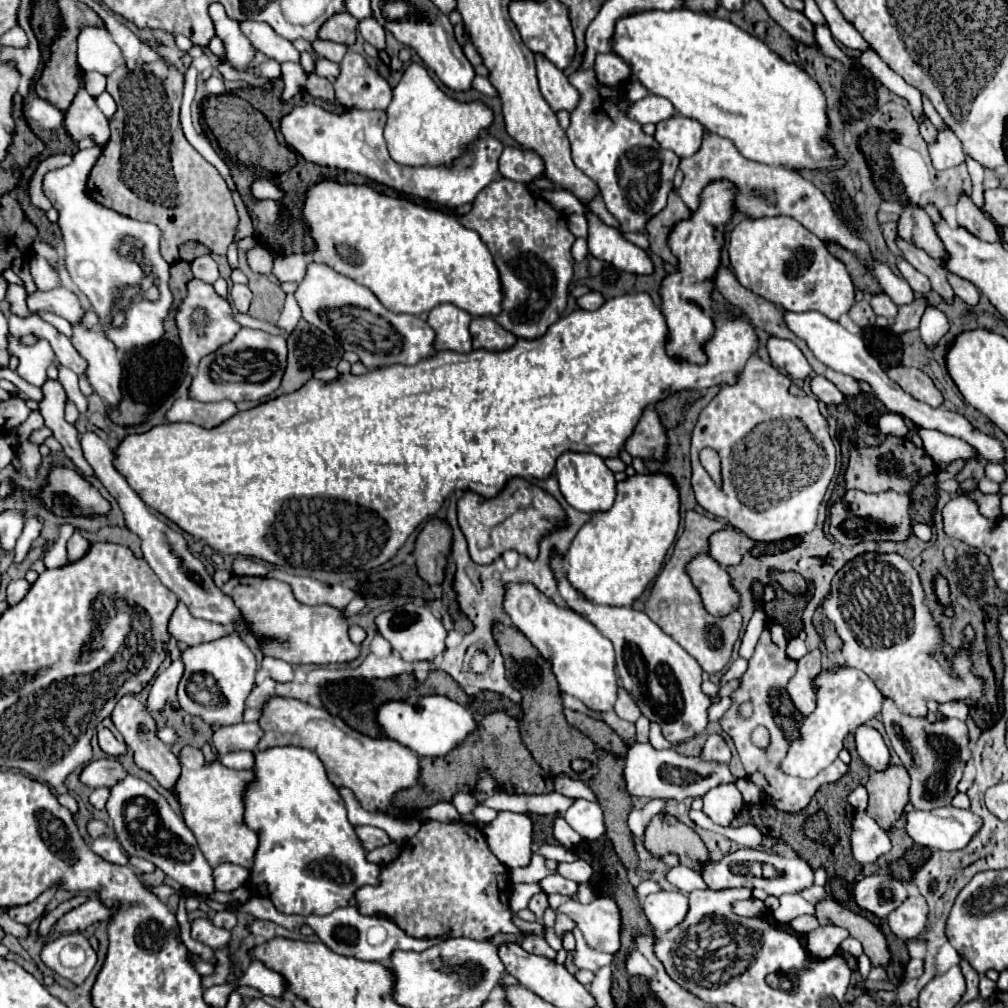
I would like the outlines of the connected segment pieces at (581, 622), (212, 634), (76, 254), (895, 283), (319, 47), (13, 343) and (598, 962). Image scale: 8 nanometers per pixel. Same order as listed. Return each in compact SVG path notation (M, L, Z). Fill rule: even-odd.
M512 584L506 586L504 608L514 626L552 662L552 670L560 682L560 690L576 696L594 712L608 712L618 698L618 674L614 662L612 642L598 632L598 628L584 616L570 608L558 608L548 602L534 586Z
M178 602L178 608L172 614L172 622L168 624L168 632L178 640L188 646L198 646L204 642L214 642L218 638L224 638L230 634L232 628L220 626L214 622L204 622L198 618L192 618L188 608Z
M86 148L78 150L74 154L74 162L70 166L52 170L44 176L44 194L52 202L52 206L60 214L60 230L64 234L64 268L70 274L76 288L88 298L92 308L96 310L100 324L108 336L112 338L112 324L108 322L110 310L114 308L116 298L122 294L128 286L138 286L146 272L150 270L156 278L156 286L160 294L170 294L168 278L170 278L170 264L160 256L160 228L152 222L138 222L132 218L124 218L108 210L106 206L100 206L98 202L92 202L86 194L86 178L94 166L94 162L100 156L100 148ZM102 224L110 224L110 230L104 232ZM124 238L138 240L140 252L138 256L122 256L120 244Z
M712 132L704 134L704 146L700 146L700 150L692 158L684 158L680 162L680 170L684 172L684 182L678 188L678 196L692 212L698 210L700 194L706 184L718 182L718 180L728 180L736 192L736 196L734 196L736 212L740 212L752 220L772 218L772 216L780 216L780 214L796 218L802 226L806 226L810 232L814 232L824 244L836 242L838 246L854 252L866 264L866 268L876 276L882 290L890 296L890 300L896 306L914 302L916 296L914 296L914 290L908 286L908 282L904 282L904 278L896 276L886 264L874 260L868 242L854 236L852 230L846 226L846 222L842 222L840 216L836 214L830 200L810 180L802 178L798 172L794 172L790 168L782 168L782 166L768 166L768 164L748 160L738 152L738 148L730 140L720 138Z
M316 40L312 46L314 46L314 52L316 52L320 58L326 58L326 60L336 62L336 64L340 64L342 58L344 58L344 54L348 52L348 48L346 48L346 46L340 46L338 42Z
M10 338L10 354L20 358L18 364L18 376L26 382L42 388L42 384L48 380L46 370L56 360L54 350L48 340L38 340L34 346L22 346L16 338Z
M574 930L574 938L576 938L576 950L574 950L574 964L578 968L602 968L606 964L612 964L614 956L612 954L602 954L594 948L590 948L582 936L582 932Z

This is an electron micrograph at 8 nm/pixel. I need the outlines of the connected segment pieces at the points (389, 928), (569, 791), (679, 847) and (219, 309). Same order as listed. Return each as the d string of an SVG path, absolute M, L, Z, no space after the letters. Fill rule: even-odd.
M344 906L336 908L332 914L326 916L308 916L310 928L316 932L316 936L334 952L344 954L344 956L354 956L358 960L376 960L376 962L386 962L390 960L394 950L412 950L412 952L424 952L426 948L444 942L444 938L424 938L416 940L406 936L394 922L390 920L380 920L374 916L360 914L356 906Z
M556 776L554 778L556 782L556 790L564 796L570 796L570 798L584 798L584 800L590 800L590 802L598 802L596 794L580 780L574 780L574 778L568 778L568 776Z
M666 814L654 816L650 826L646 828L644 846L652 854L652 858L660 860L664 858L664 854L674 854L678 856L682 866L692 870L700 870L700 866L710 860L700 836L674 816Z
M192 280L188 284L188 296L176 312L176 324L180 330L184 354L186 354L188 362L192 362L194 366L198 366L198 362L204 356L208 356L208 354L216 352L220 346L228 344L240 330L240 324L234 322L234 318L232 318L232 308L230 308L228 300L220 298L210 284L204 284L200 280Z

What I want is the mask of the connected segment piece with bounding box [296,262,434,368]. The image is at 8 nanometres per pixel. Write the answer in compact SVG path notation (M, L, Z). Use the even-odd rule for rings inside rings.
M310 262L306 276L296 290L302 318L318 330L328 330L338 338L344 350L356 352L366 368L380 368L390 364L416 364L434 354L434 330L418 316L394 314L386 310L380 300L366 286L338 274L328 264Z

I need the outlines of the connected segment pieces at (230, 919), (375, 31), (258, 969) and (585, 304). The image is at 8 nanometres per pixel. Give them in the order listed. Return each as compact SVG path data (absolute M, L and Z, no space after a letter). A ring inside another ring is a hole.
M222 910L222 912L216 912L216 916L212 918L212 924L218 926L218 928L226 928L226 930L232 930L236 926L236 914L228 912L228 910Z
M374 18L360 20L360 34L376 50L386 50L386 30Z
M252 960L246 968L244 976L240 978L240 984L248 984L256 990L260 990L264 996L282 998L286 994L286 980L276 970L270 970L260 960Z
M589 292L582 296L582 298L578 298L578 304L580 304L580 308L584 308L584 310L596 310L596 308L600 308L602 304L604 304L603 296L598 292Z

